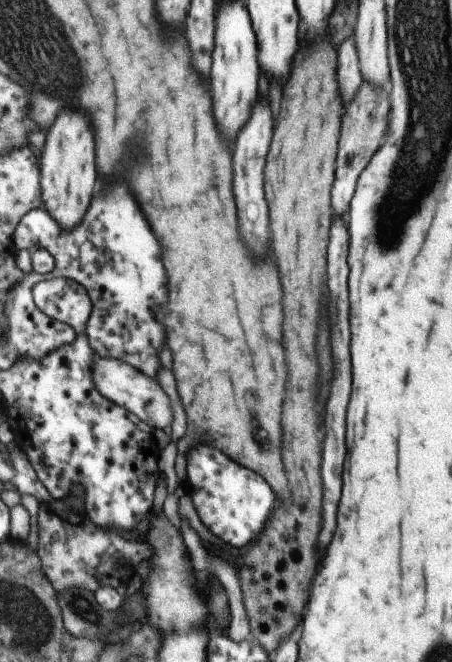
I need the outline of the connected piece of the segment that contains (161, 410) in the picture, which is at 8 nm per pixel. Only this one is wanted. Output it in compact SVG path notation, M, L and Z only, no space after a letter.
M98 357L94 362L93 382L106 398L120 406L125 406L132 414L138 415L148 426L164 429L172 422L170 400L164 390L146 376L144 372L130 366L128 363L106 357Z

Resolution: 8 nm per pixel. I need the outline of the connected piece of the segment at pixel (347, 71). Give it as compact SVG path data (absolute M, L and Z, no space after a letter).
M346 40L338 50L338 88L342 100L348 104L354 100L354 94L358 92L358 86L362 84L360 68L358 68L357 50L354 48L354 40Z

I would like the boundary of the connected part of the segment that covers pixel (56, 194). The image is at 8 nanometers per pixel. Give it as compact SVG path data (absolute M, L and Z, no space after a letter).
M66 110L66 114L58 118L58 126L46 132L46 144L43 144L40 152L41 191L45 201L43 208L57 219L64 230L72 230L80 224L86 208L90 206L98 180L94 164L94 134L88 116L80 110Z

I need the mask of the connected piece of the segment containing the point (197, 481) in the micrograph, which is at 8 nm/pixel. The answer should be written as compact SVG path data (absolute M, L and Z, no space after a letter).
M198 446L196 450L191 448L186 457L190 496L204 526L236 548L252 542L262 532L276 500L268 482L264 482L260 474L232 462L226 454L220 454L218 448Z

